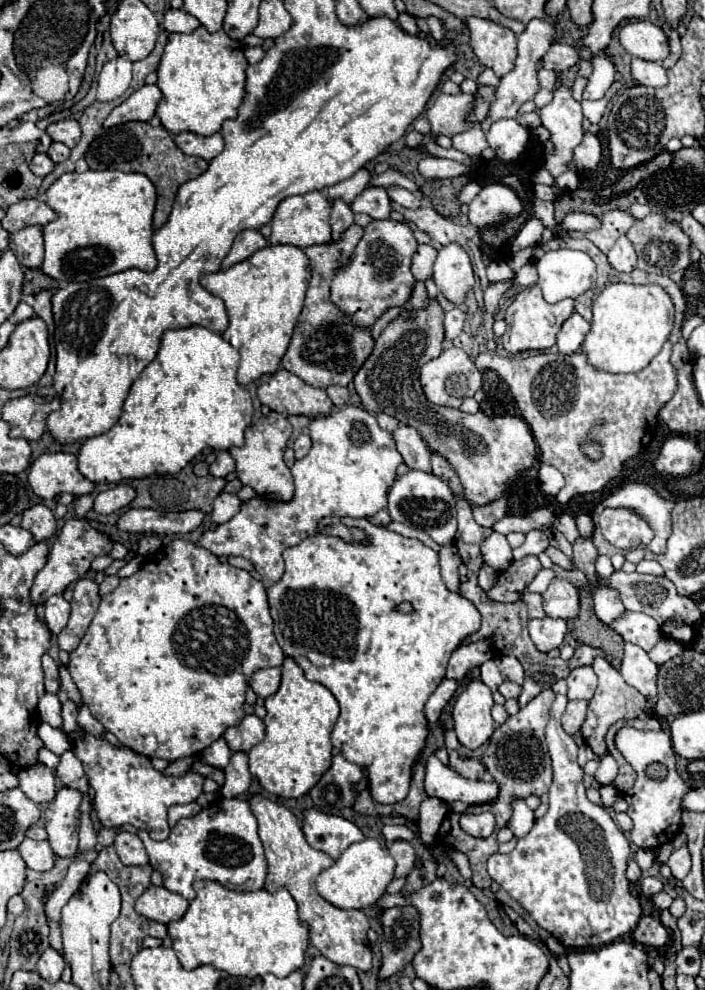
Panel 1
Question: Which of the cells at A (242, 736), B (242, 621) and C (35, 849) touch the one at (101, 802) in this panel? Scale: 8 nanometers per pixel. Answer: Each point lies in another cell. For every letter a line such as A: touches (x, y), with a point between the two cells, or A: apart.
A: apart
B: touches (136, 751)
C: apart

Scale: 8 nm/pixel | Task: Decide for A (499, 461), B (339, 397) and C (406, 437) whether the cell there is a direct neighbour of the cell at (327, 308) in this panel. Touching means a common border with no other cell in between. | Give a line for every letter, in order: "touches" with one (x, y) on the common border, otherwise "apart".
A: touches (363, 363)
B: touches (338, 385)
C: apart

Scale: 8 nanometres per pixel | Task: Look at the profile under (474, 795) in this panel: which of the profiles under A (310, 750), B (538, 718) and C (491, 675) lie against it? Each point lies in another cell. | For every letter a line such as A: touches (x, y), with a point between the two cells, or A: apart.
A: apart
B: touches (489, 801)
C: apart

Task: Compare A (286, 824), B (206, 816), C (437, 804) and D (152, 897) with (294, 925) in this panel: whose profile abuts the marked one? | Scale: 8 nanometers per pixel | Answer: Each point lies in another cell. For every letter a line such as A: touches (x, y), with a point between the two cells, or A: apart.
A: touches (297, 908)
B: touches (220, 885)
C: apart
D: touches (182, 916)

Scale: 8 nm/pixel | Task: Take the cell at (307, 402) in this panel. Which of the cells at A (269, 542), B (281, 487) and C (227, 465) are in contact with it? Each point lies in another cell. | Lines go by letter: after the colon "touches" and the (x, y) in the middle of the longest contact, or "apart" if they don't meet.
A: touches (324, 415)
B: touches (280, 413)
C: apart

